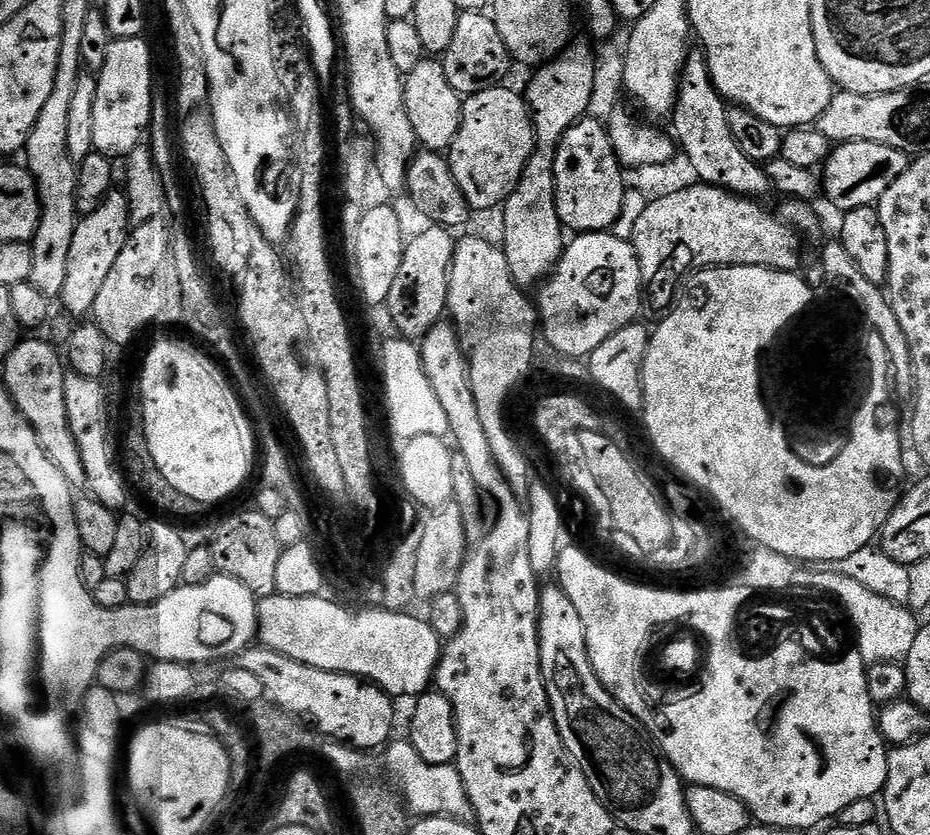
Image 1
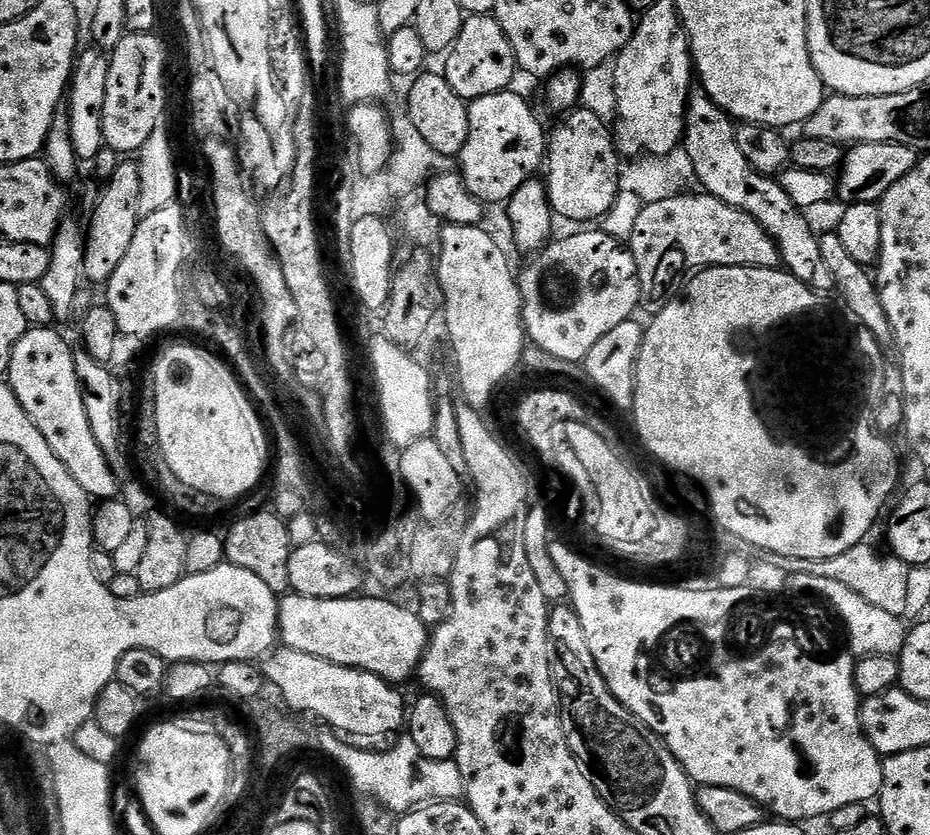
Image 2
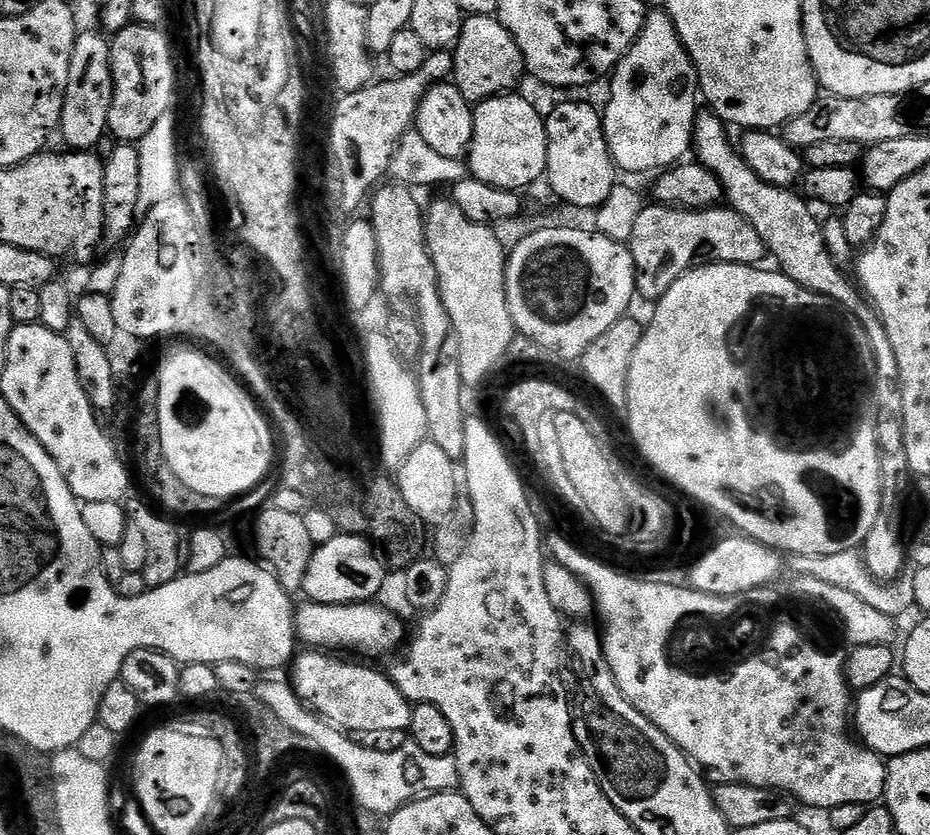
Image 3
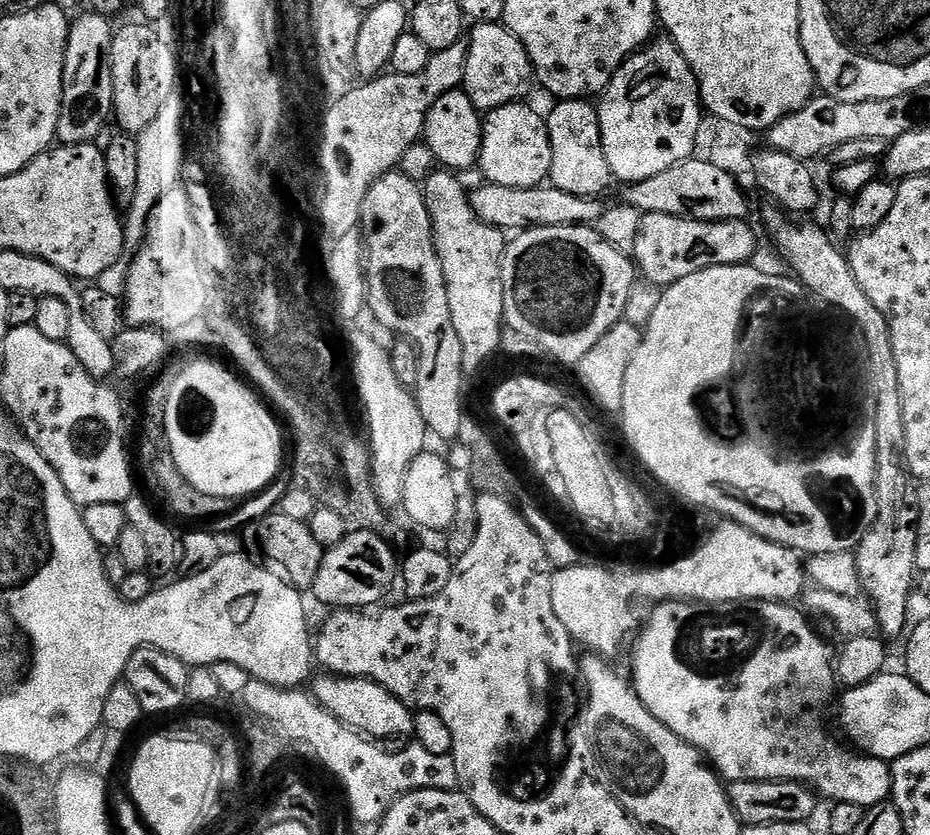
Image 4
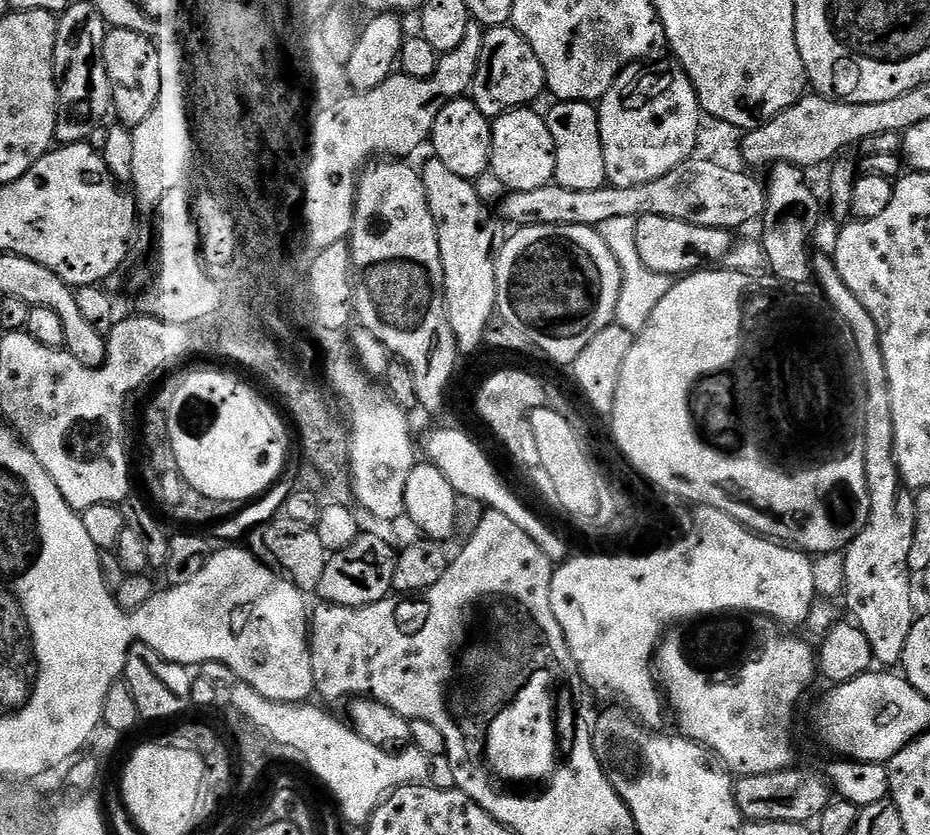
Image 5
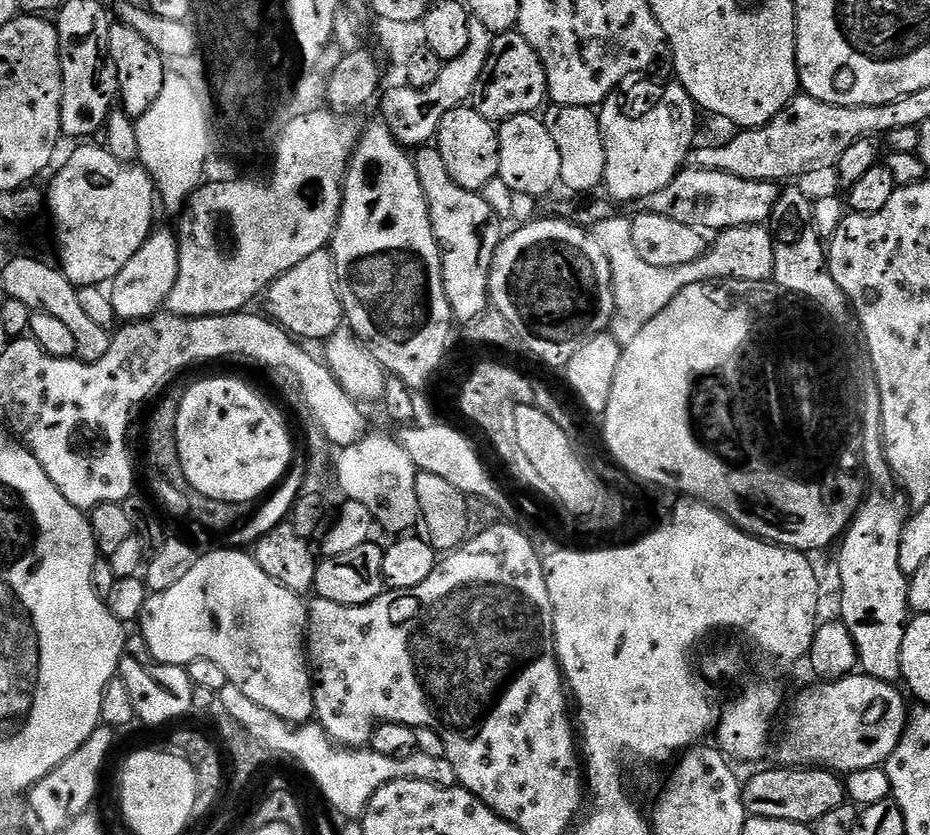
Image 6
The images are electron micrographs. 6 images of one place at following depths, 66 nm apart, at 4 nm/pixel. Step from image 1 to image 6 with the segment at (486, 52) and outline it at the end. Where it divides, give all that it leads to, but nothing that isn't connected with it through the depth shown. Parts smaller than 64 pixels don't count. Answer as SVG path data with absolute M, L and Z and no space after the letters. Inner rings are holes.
M516 30L493 35L486 66L482 66L482 74L472 88L471 107L482 114L482 118L503 122L515 116L539 113L547 100L546 70L538 54L534 54L534 46L530 46L530 42L526 42L526 38Z

